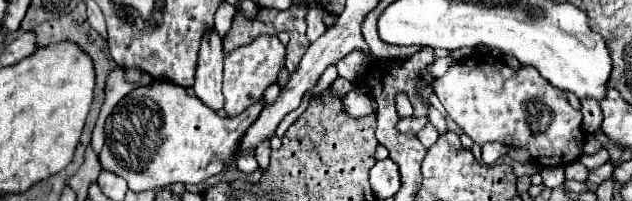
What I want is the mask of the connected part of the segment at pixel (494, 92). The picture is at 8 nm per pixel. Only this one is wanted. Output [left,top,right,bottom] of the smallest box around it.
[435,53,585,167]

